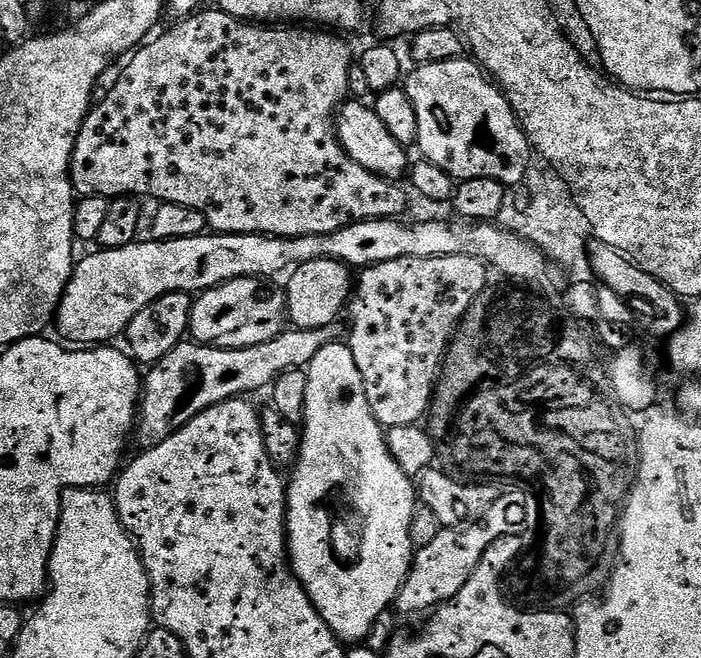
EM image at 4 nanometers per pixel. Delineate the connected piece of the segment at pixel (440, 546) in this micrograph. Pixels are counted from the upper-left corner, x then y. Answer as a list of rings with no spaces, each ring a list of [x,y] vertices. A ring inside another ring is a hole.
[[[521,490],[497,495],[494,506],[486,510],[481,520],[459,528],[440,528],[437,536],[429,544],[415,549],[412,558],[412,568],[408,571],[406,582],[400,588],[400,595],[396,597],[395,611],[404,616],[412,616],[415,612],[431,613],[448,603],[470,582],[470,574],[482,562],[482,554],[486,554],[488,547],[503,536],[524,536],[532,534],[541,527],[542,519],[535,513],[535,505]]]

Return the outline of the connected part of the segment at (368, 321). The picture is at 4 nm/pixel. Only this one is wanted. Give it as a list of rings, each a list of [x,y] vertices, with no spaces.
[[[403,256],[379,265],[378,270],[359,273],[346,309],[346,316],[352,319],[347,329],[346,343],[354,354],[358,374],[362,374],[370,410],[384,429],[420,424],[427,417],[432,407],[432,394],[436,390],[436,377],[440,375],[440,365],[444,363],[444,353],[474,298],[489,287],[488,275],[488,265],[469,256]]]

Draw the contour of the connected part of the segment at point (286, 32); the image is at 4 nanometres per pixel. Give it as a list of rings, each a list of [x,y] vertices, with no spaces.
[[[197,10],[191,16],[183,17],[169,32],[162,33],[160,37],[157,35],[135,49],[127,61],[129,64],[121,70],[120,77],[105,94],[104,101],[101,104],[99,101],[89,111],[82,130],[76,135],[72,155],[72,187],[75,195],[109,198],[153,196],[156,202],[190,206],[190,210],[198,210],[213,233],[237,232],[243,236],[328,236],[357,220],[403,217],[408,196],[399,188],[401,185],[358,166],[358,162],[346,154],[340,139],[336,137],[338,109],[349,95],[348,79],[352,72],[354,76],[354,52],[352,56],[344,41],[347,39],[335,31],[321,30],[316,26],[269,26],[267,23],[240,20],[219,10],[204,11]]]

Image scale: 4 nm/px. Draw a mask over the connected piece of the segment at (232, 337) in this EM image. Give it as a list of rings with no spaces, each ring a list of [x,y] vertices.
[[[243,276],[217,288],[208,288],[193,299],[192,313],[188,330],[193,341],[199,344],[216,345],[220,348],[244,348],[258,346],[259,343],[270,342],[275,336],[285,331],[288,320],[288,298],[283,291],[275,288],[275,283],[264,278]]]

